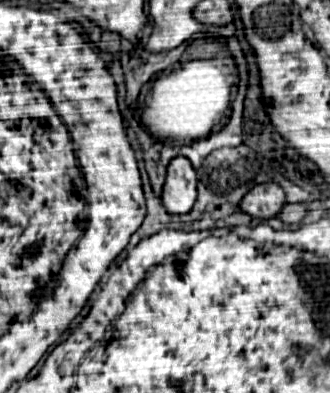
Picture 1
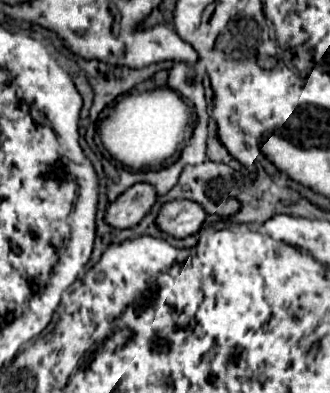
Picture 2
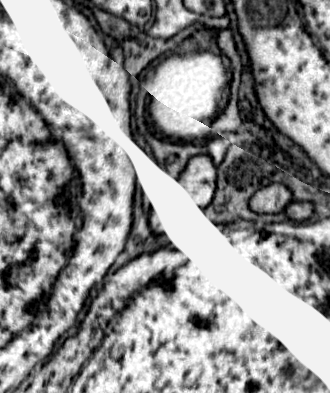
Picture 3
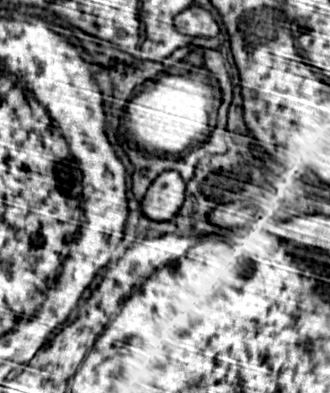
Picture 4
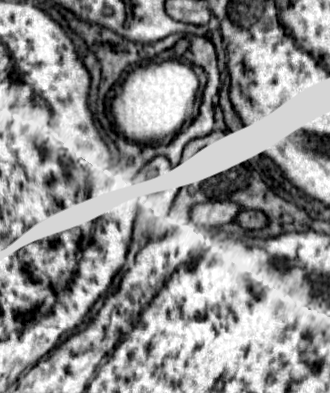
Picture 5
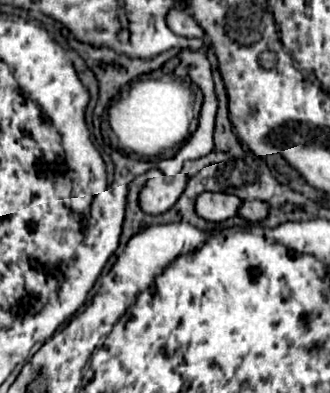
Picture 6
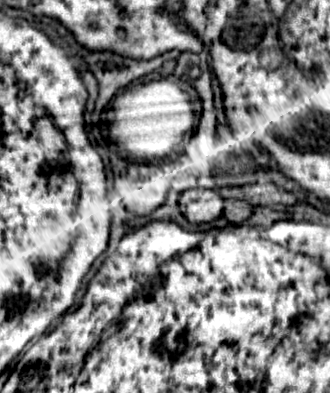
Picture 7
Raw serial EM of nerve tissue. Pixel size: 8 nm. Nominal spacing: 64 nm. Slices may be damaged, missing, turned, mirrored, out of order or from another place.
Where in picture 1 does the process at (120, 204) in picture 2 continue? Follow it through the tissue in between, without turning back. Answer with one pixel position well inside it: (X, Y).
(179, 194)

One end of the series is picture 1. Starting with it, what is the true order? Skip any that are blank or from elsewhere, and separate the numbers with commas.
1, 3, 4, 5, 6, 7, 2

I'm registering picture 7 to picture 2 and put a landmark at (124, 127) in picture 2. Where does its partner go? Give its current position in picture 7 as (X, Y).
(123, 120)

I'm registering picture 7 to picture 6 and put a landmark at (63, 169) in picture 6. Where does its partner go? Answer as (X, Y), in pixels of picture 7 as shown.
(68, 169)

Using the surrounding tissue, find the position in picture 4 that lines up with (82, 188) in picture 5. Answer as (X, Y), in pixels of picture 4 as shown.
(75, 202)

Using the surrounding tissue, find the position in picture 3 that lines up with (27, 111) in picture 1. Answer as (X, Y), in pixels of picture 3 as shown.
(19, 130)

